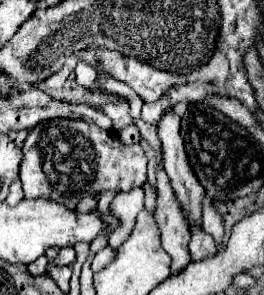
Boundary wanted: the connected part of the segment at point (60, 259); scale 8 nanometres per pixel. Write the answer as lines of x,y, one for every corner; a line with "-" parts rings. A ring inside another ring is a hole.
68,246
68,248
60,248
58,256
50,264
52,266
64,266
64,264
74,264
74,260
76,260
76,252
72,246

